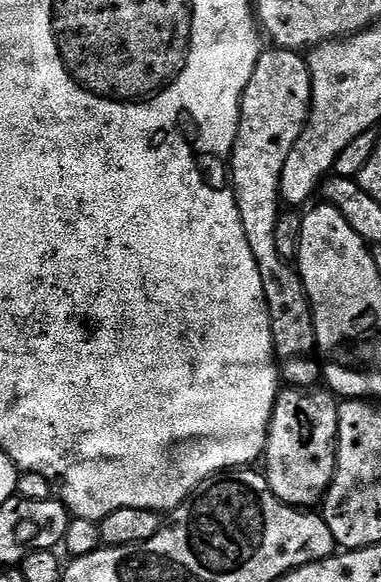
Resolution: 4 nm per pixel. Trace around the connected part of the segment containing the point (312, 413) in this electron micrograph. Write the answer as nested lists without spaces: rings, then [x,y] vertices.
[[[283,388],[276,394],[261,458],[267,461],[267,483],[277,500],[300,508],[315,508],[322,503],[335,475],[338,415],[336,399],[326,389]]]

